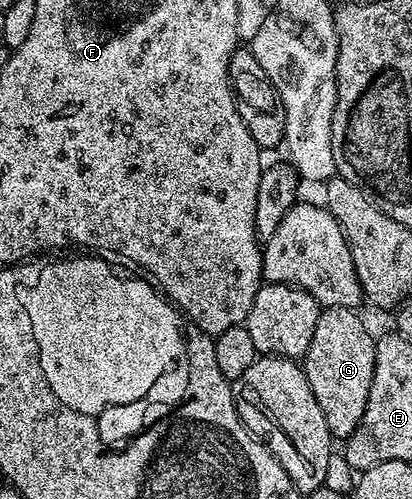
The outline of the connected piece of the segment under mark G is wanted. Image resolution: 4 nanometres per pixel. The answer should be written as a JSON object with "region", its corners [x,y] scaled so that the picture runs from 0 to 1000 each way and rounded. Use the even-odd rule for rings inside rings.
{"region":[[[796,615],[772,625],[767,659],[757,665],[757,691],[748,691],[738,713],[743,762],[757,780],[757,796],[767,796],[777,822],[786,826],[786,844],[796,844],[796,860],[813,882],[837,884],[874,852],[874,836],[883,836],[883,812],[893,812],[893,788],[903,780],[903,747],[913,707],[908,705],[910,673],[898,673],[893,657],[879,649],[867,621],[845,615]]]}

